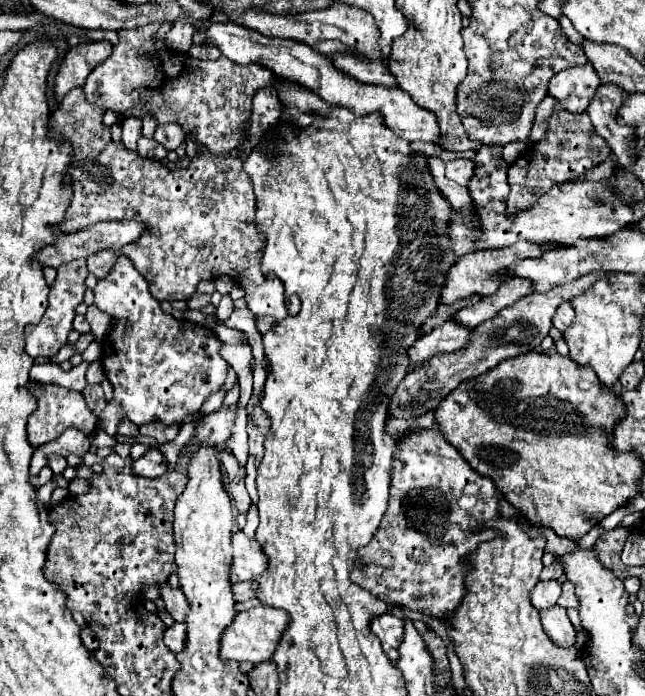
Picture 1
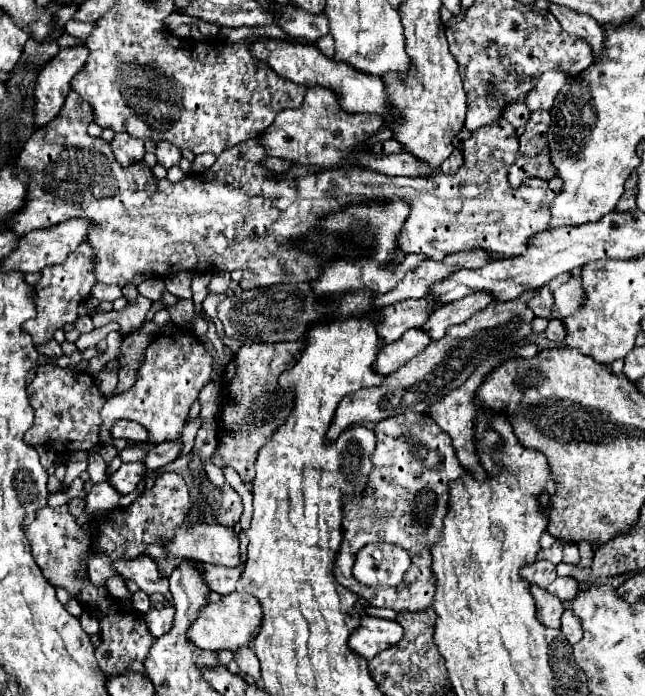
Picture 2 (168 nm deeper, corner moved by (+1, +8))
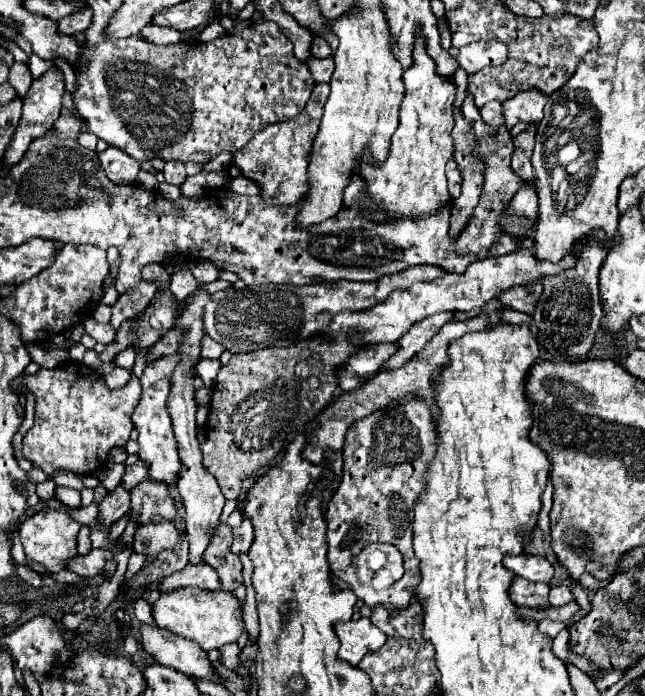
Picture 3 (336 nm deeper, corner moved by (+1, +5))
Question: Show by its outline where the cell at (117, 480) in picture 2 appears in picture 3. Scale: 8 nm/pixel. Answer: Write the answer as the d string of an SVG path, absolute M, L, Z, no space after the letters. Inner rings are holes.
M118 486L114 492L110 492L98 504L98 524L100 524L100 528L112 526L128 510L130 510L130 492L126 492L122 486Z

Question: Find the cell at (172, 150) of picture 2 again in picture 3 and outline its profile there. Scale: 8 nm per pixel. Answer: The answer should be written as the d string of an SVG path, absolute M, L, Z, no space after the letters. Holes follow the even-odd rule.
M176 160L166 162L166 166L164 166L164 178L166 178L166 182L168 182L168 184L182 186L182 184L184 184L184 180L186 180L184 164L182 164L182 162L176 162Z

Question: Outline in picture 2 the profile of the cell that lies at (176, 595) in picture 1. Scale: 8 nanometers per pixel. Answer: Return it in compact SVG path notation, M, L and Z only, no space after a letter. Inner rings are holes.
M150 555L136 557L134 561L126 561L126 563L124 561L116 561L114 567L122 577L134 581L148 595L152 595L152 593L168 595L170 593L168 577L160 573L158 563Z

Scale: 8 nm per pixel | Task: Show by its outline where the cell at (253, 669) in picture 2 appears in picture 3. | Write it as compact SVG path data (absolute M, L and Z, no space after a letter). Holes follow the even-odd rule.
M226 644L222 646L220 650L220 662L230 668L230 670L236 670L238 664L240 664L240 658L238 658L238 644Z

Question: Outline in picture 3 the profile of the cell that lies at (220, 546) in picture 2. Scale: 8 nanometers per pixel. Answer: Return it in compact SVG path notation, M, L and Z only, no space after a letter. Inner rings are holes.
M148 522L136 528L132 550L146 556L156 556L164 548L170 548L170 544L178 544L180 538L182 532L172 522Z

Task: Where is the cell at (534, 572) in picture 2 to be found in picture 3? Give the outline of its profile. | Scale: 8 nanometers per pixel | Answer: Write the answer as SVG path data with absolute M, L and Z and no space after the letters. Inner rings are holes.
M530 554L504 556L502 564L516 576L522 576L532 582L550 582L550 578L554 576L554 568L544 556L530 556Z

